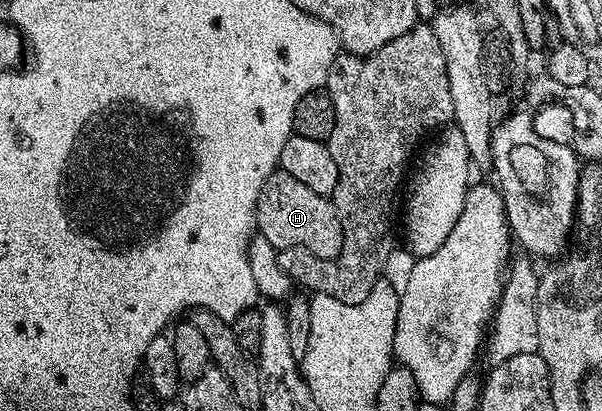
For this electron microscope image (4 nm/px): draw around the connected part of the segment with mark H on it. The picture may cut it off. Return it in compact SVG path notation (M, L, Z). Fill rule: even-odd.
M282 170L269 174L265 186L261 186L255 207L255 227L258 235L264 236L275 249L304 247L318 260L334 260L343 248L341 218L334 204Z

